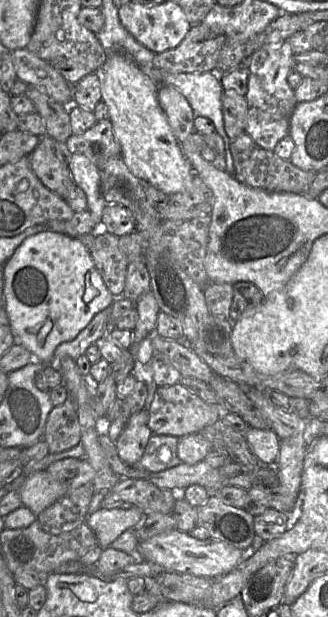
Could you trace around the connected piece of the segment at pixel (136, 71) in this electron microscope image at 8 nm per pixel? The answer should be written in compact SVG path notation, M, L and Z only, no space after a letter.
M121 53L108 55L97 74L101 82L102 101L108 107L109 120L129 170L168 195L184 191L196 175L196 170L185 156L159 105L159 86L132 59Z

